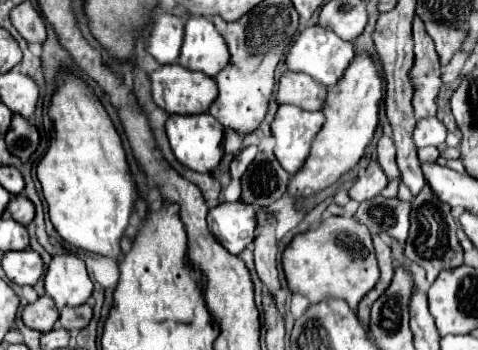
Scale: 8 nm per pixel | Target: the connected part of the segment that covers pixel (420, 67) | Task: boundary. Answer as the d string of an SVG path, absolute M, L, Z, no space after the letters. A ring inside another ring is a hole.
M415 16L413 20L413 40L415 40L415 64L409 72L413 84L413 108L415 120L429 118L437 114L435 98L441 86L441 64L437 62L437 52L429 34L425 34L425 26Z

